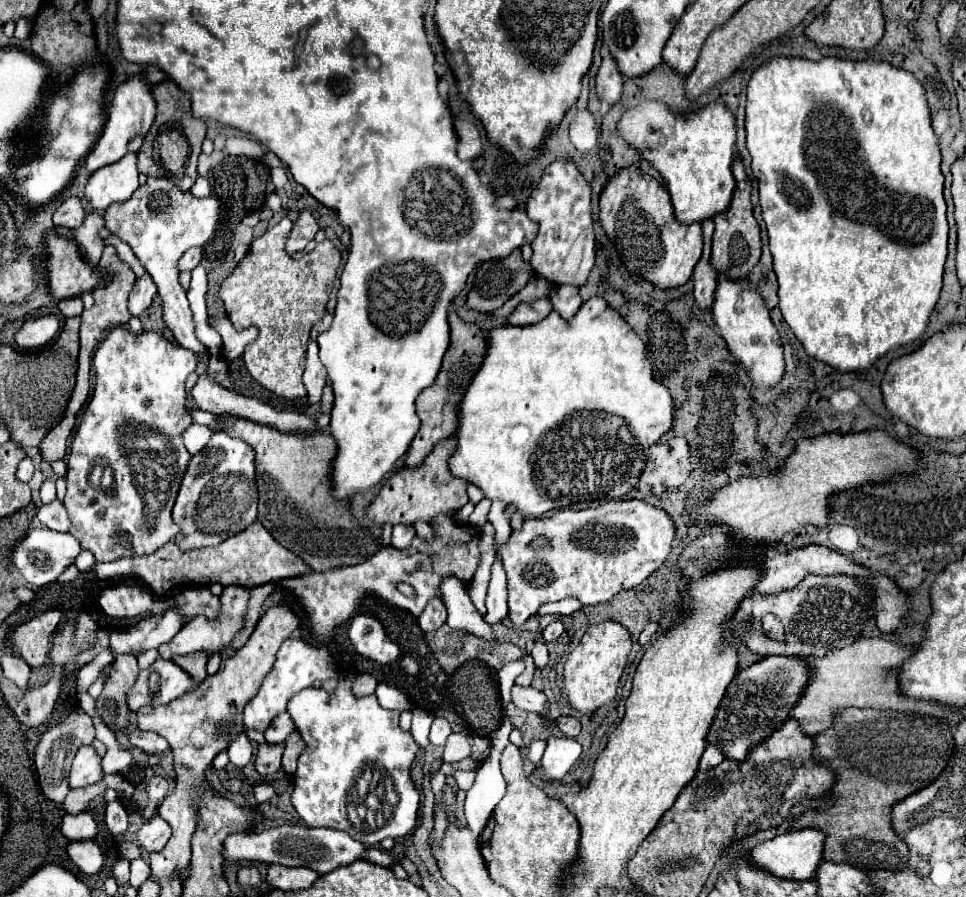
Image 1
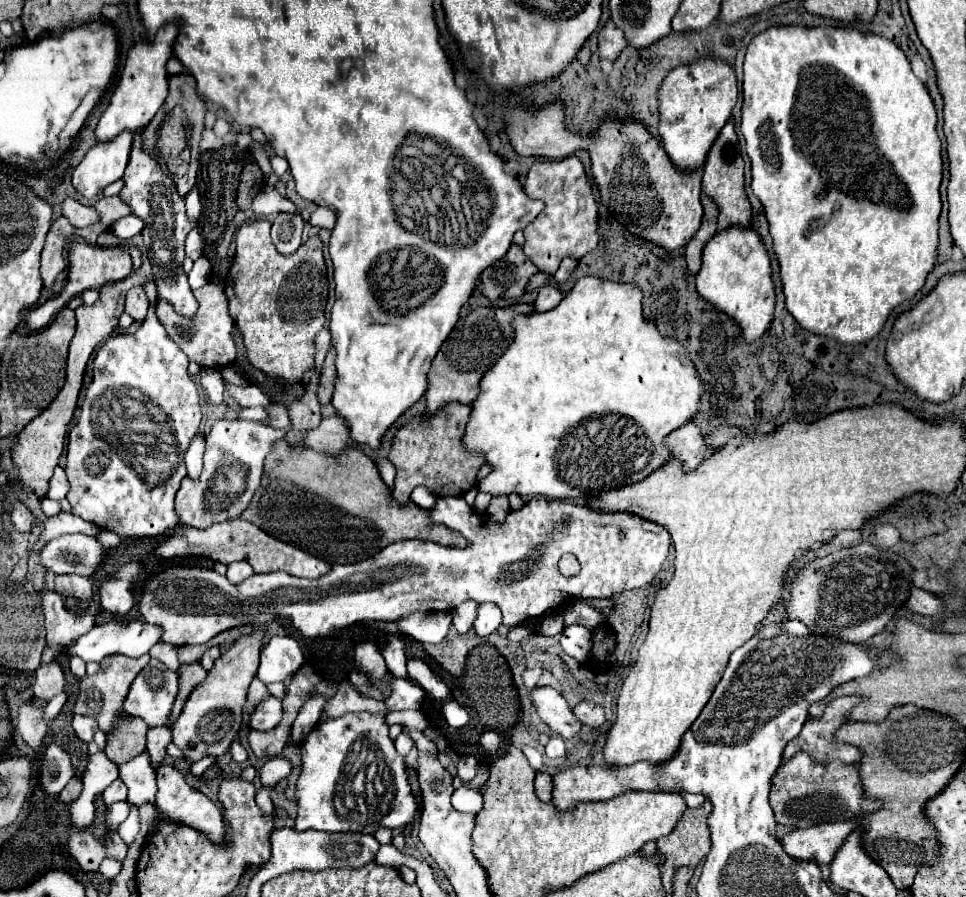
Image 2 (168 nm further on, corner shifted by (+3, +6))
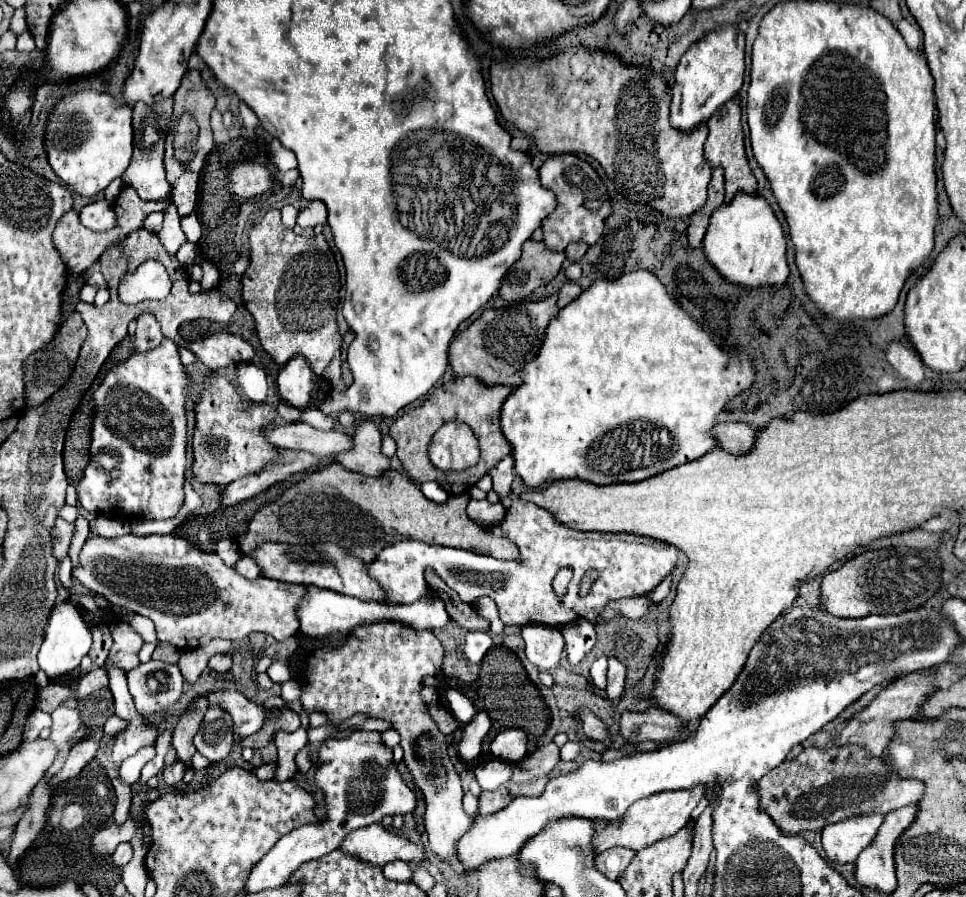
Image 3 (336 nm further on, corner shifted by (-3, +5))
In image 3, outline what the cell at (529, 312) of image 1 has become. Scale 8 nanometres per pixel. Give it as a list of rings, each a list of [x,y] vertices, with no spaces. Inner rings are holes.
[[[565,283],[561,289],[559,289],[559,299],[557,299],[557,307],[565,307],[569,301],[573,301],[583,289],[577,285],[577,283]]]

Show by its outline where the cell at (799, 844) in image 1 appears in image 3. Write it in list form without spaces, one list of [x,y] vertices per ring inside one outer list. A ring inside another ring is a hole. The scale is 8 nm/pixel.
[[[859,815],[827,825],[821,831],[821,843],[827,857],[835,863],[855,863],[857,855],[871,843],[883,815]]]

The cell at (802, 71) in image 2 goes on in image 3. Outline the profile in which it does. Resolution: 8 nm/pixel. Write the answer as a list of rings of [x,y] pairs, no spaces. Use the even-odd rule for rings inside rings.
[[[781,1],[777,3],[759,25],[757,39],[753,43],[751,85],[747,91],[747,115],[751,129],[753,155],[771,183],[771,191],[783,211],[789,235],[795,247],[795,263],[803,279],[803,287],[811,303],[831,321],[855,321],[877,319],[887,315],[907,281],[931,255],[935,247],[935,227],[939,223],[939,195],[935,173],[935,95],[933,77],[923,53],[913,53],[905,45],[901,33],[873,9],[859,5],[839,5],[827,1]]]

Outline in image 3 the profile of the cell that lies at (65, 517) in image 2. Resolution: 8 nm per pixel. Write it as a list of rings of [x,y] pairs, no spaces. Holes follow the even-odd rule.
[[[105,515],[93,517],[89,523],[89,529],[93,535],[99,535],[99,537],[121,537],[121,535],[131,533],[129,523],[125,523],[123,519],[105,517]]]

